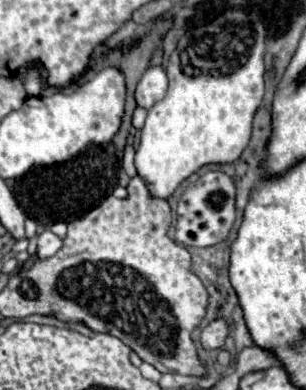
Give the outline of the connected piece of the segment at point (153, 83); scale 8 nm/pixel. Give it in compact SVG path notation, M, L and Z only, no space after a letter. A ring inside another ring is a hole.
M149 67L145 75L141 77L137 91L135 91L137 107L151 109L155 103L159 103L165 97L165 91L167 91L165 71L161 67Z

